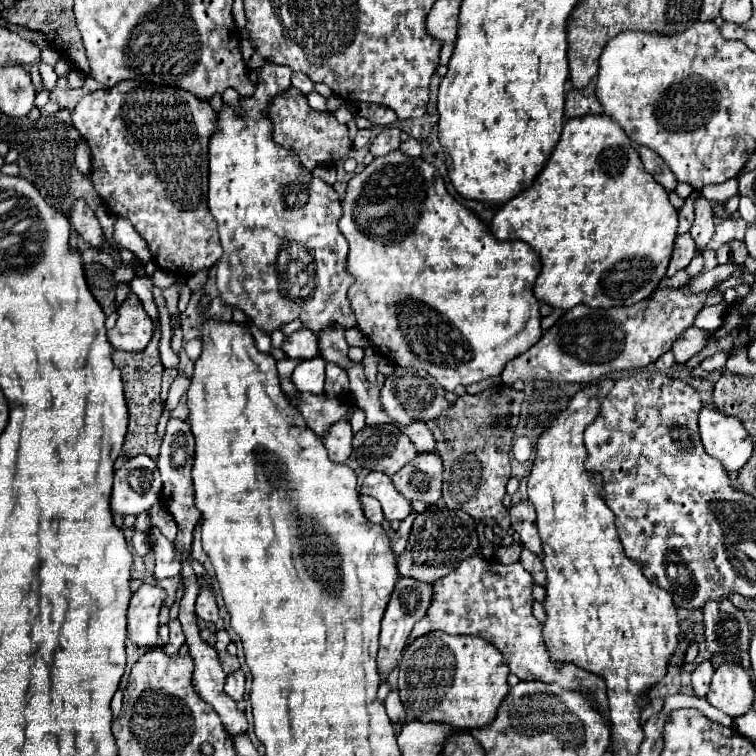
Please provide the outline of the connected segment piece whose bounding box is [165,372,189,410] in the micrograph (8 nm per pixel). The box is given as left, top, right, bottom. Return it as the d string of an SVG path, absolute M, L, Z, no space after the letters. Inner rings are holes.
M179 372L177 378L171 384L171 390L169 390L169 398L165 402L165 408L173 410L177 406L177 402L179 402L179 398L187 392L187 388L189 388L189 378L183 372Z

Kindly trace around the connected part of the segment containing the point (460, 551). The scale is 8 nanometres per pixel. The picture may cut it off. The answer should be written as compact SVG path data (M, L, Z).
M425 510L415 516L413 528L407 540L405 552L399 556L397 572L401 578L413 578L417 582L435 582L445 574L453 572L455 566L473 556L479 548L479 532L475 528L475 520L463 514L461 510Z

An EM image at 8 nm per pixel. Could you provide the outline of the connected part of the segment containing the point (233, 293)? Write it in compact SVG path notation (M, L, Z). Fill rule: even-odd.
M267 62L265 66L259 68L259 82L257 82L257 90L251 98L241 98L241 108L243 108L243 116L237 116L233 112L233 108L223 106L223 110L219 112L219 126L221 130L217 130L217 134L213 134L213 142L209 144L209 210L215 216L217 224L219 224L219 238L221 238L221 246L223 246L223 256L217 262L217 288L219 288L219 298L223 304L239 308L247 314L247 318L265 334L271 334L273 330L277 330L281 324L287 324L291 320L301 320L305 328L309 328L311 332L319 332L325 326L331 324L339 324L345 330L347 328L357 328L357 320L355 314L347 302L347 290L353 284L353 278L349 278L349 272L345 270L345 262L347 262L347 240L345 236L339 232L337 222L343 214L341 210L341 200L339 194L333 190L333 186L329 186L327 182L315 178L309 170L305 170L297 158L297 154L285 150L283 146L277 146L271 138L271 122L267 118L269 106L271 106L271 98L275 98L281 90L287 90L291 86L291 70L287 66L279 66L273 62Z

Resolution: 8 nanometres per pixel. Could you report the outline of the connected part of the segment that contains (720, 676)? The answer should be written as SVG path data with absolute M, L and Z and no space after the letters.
M739 664L719 666L713 674L707 702L731 718L747 714L755 702L755 690L747 672Z

